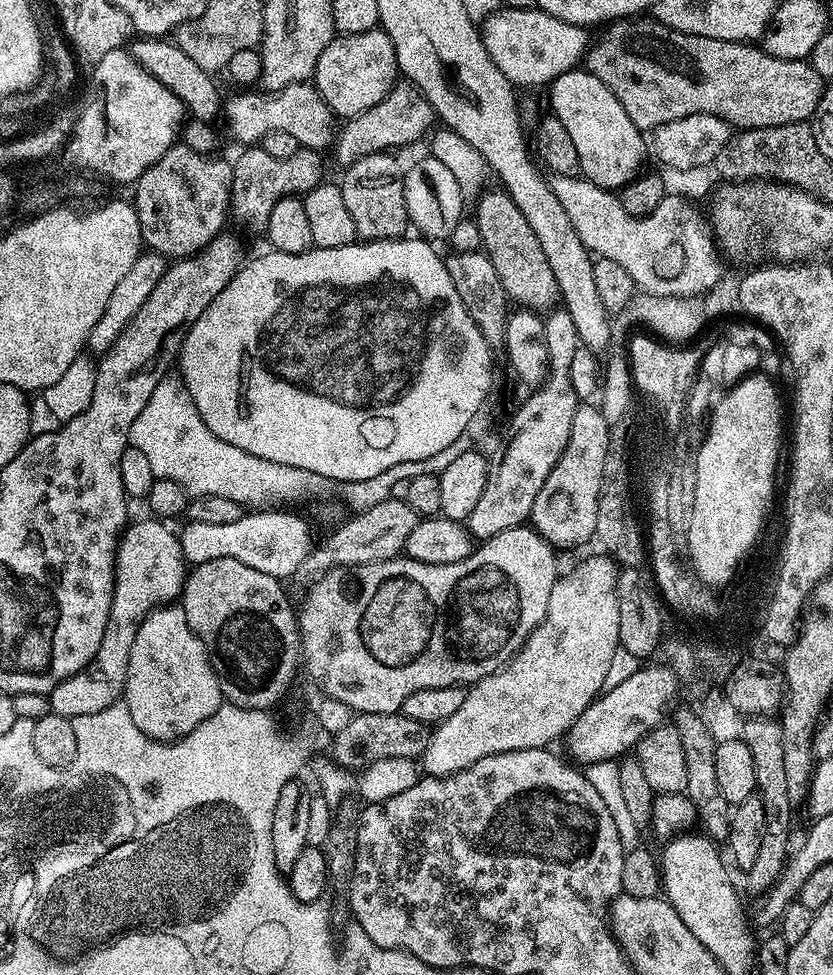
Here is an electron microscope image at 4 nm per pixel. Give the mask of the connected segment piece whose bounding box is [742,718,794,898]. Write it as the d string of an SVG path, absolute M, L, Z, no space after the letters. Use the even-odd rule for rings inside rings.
M748 718L745 719L744 735L742 737L746 746L750 746L750 754L754 757L754 774L756 775L756 792L762 798L762 806L766 810L766 822L762 826L762 843L760 852L754 861L754 866L750 866L743 873L743 891L749 892L752 898L761 898L767 895L768 891L775 886L778 878L782 874L784 865L790 857L790 847L788 848L788 838L792 834L792 808L794 802L790 798L786 787L786 765L784 764L782 751L782 726L776 718Z

